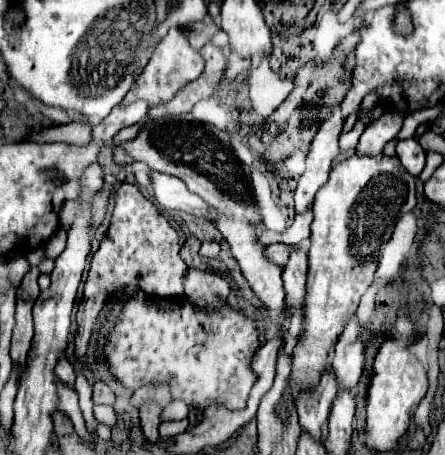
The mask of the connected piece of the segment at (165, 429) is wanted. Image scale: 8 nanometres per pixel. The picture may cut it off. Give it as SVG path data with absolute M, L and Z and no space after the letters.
M183 419L183 421L163 421L161 437L175 437L179 433L185 433L187 425L189 425L189 419Z

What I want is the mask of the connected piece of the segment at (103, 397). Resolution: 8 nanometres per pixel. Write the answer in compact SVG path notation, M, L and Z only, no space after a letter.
M95 381L93 383L93 403L105 403L105 405L113 405L115 403L115 393L109 389L109 385L105 385L103 381Z

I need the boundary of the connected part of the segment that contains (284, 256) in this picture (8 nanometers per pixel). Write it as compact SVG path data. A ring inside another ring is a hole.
M273 243L273 245L269 245L269 251L265 251L265 253L275 263L279 263L281 267L285 267L287 265L287 259L289 259L289 255L291 255L293 249L297 249L297 247L291 247L291 245L285 245L285 243Z

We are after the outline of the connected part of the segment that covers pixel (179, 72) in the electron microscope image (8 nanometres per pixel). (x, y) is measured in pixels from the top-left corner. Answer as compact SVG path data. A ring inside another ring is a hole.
M183 27L171 29L171 33L167 33L167 37L163 37L163 41L155 47L155 53L151 55L151 61L147 63L143 73L135 79L135 83L131 85L131 89L129 89L129 93L123 101L129 103L133 99L147 99L151 105L165 103L175 95L175 91L179 87L183 87L185 83L197 79L203 73L203 67L205 67L205 61L203 61L201 53L195 51L189 45L185 29Z

